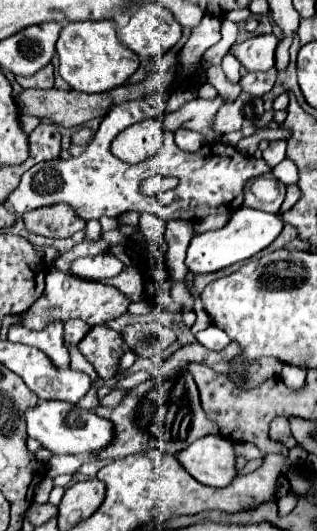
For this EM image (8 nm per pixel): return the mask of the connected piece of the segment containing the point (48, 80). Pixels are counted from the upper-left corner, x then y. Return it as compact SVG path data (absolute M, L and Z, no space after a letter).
M46 64L42 70L38 70L34 76L30 78L22 78L16 76L16 82L22 88L50 89L54 87L54 67L52 64Z

